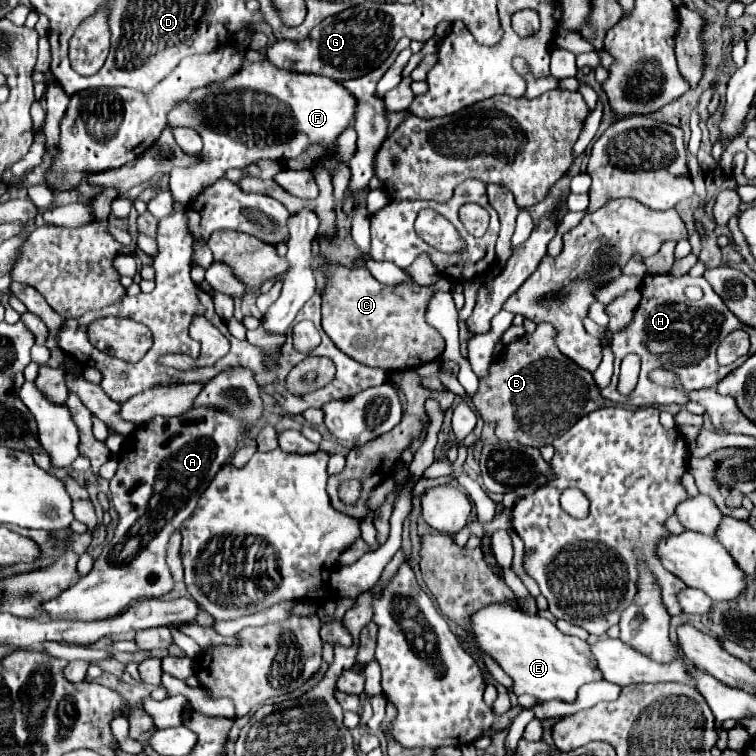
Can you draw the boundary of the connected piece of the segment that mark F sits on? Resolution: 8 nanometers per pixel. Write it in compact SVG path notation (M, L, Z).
M267 60L255 64L245 62L233 76L229 76L229 80L221 80L221 84L209 84L209 88L193 90L185 100L179 100L175 108L169 112L169 128L177 126L199 128L195 132L199 132L203 140L203 150L199 152L199 164L171 170L169 174L171 194L175 200L187 206L189 200L201 194L201 188L217 182L227 170L243 168L259 158L285 162L289 158L299 156L303 150L307 150L309 144L325 146L327 154L331 156L333 140L353 124L353 114L355 114L355 98L335 80L317 74L281 72L281 68L273 68L273 64L269 64Z

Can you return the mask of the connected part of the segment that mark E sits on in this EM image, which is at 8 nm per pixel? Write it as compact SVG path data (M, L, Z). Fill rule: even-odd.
M509 600L489 604L475 612L469 620L469 634L473 644L483 654L491 656L513 680L511 692L515 696L529 694L539 700L575 700L583 684L601 680L601 672L587 656L589 644L585 640L559 632L553 622L541 616L529 616Z

